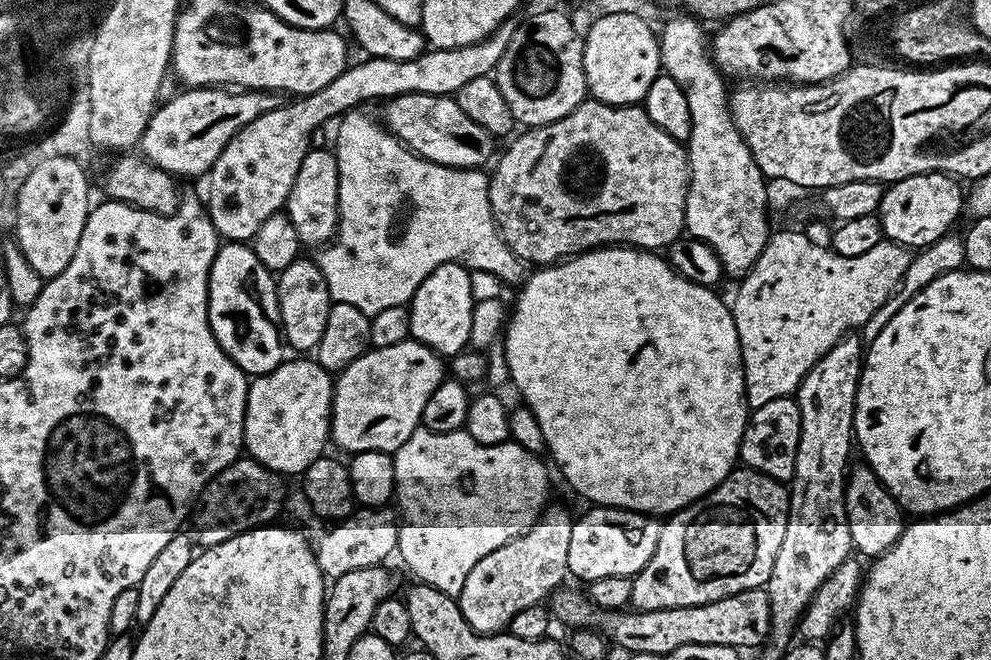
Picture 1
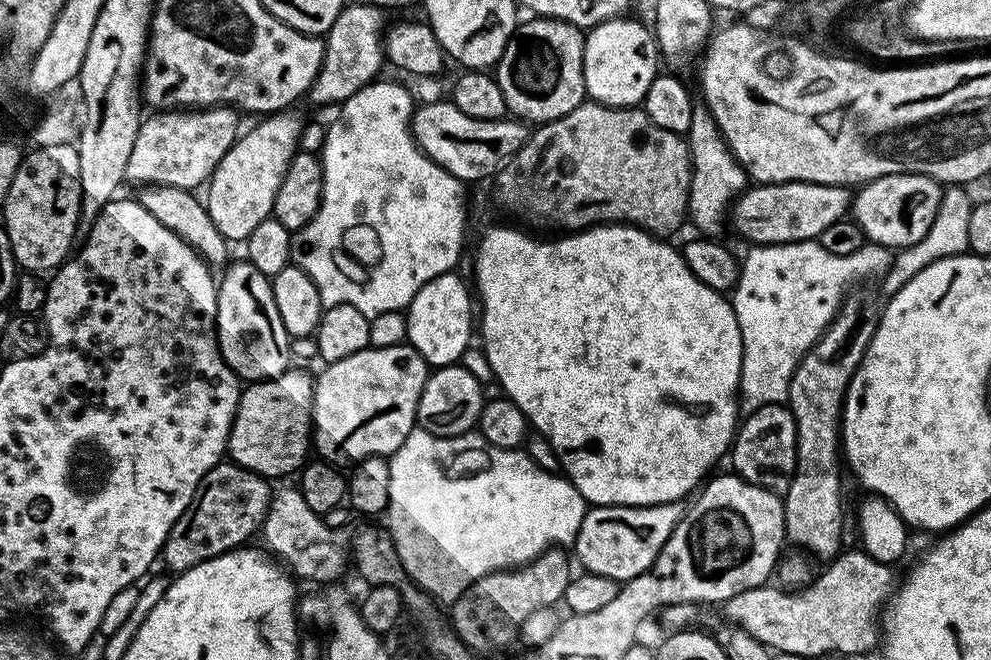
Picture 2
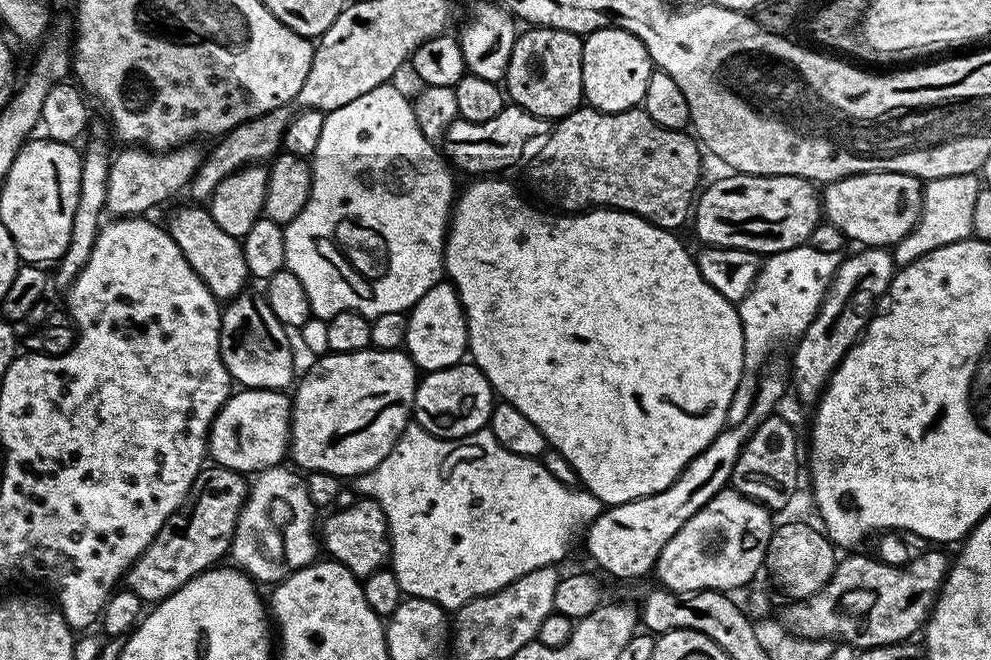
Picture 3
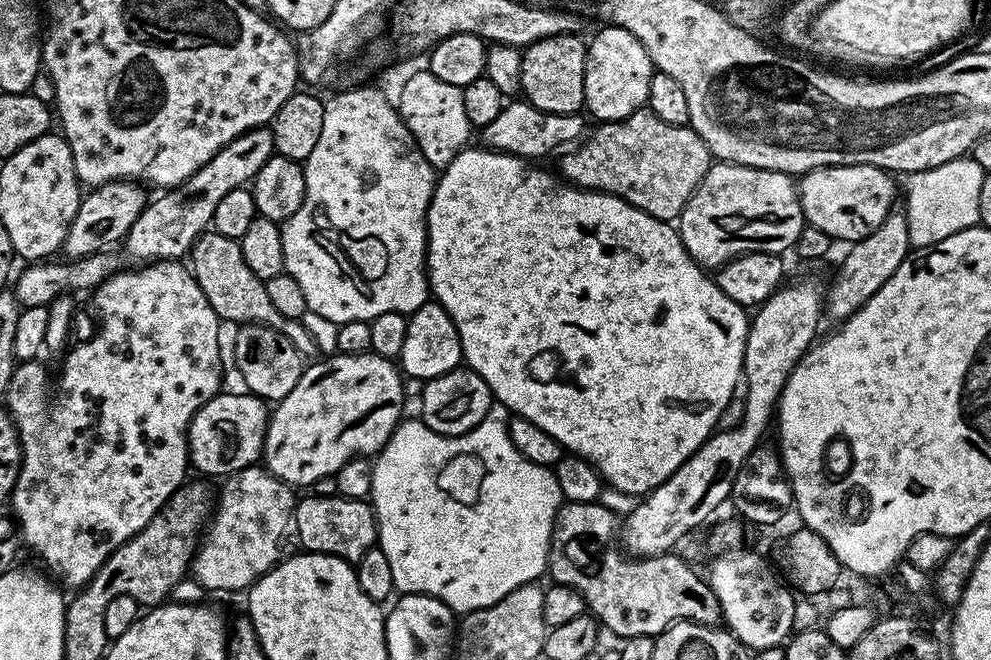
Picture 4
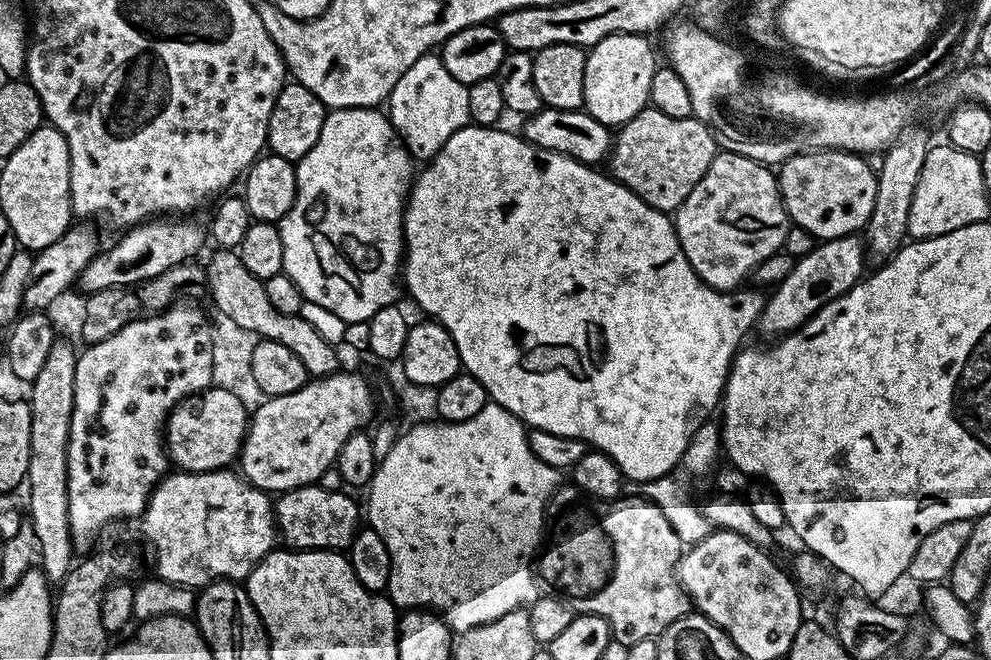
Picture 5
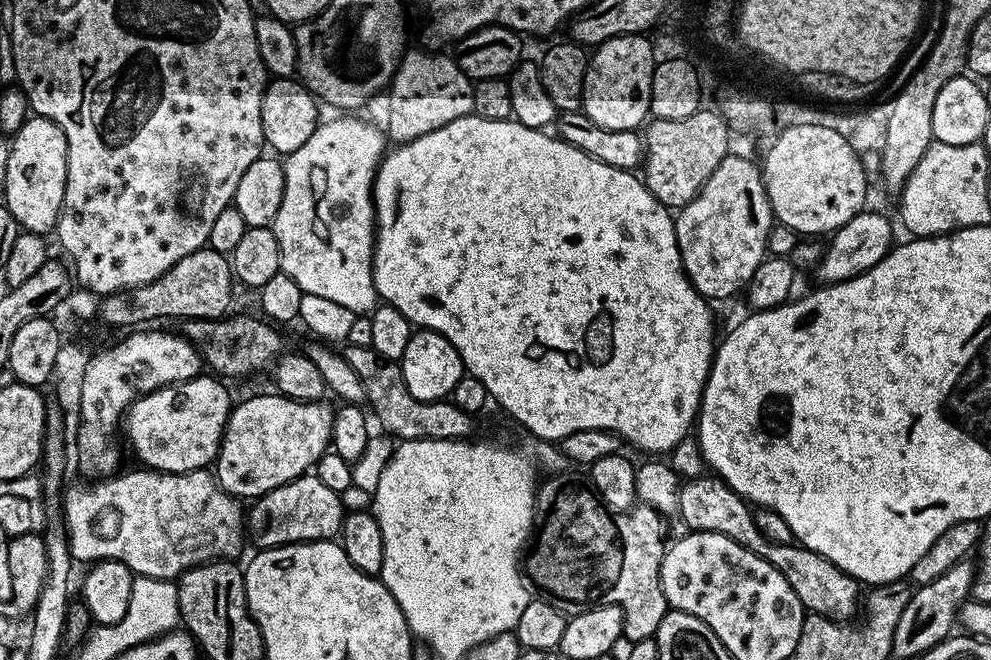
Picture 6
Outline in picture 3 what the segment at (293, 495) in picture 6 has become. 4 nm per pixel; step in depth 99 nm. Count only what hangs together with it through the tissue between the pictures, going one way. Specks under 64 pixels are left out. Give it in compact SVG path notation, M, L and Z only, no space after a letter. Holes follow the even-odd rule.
M374 498L357 499L356 504L348 509L335 509L327 513L324 528L319 529L318 536L329 557L346 566L357 576L365 578L383 569L390 560L390 541L388 539L388 519L382 506Z

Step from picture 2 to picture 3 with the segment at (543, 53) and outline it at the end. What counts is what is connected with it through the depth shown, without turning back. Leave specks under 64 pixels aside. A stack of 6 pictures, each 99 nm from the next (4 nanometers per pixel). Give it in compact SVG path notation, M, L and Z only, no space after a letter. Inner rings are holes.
M529 27L517 35L508 69L502 84L506 96L515 107L524 108L530 114L559 122L584 100L582 86L583 39L577 33L557 28Z

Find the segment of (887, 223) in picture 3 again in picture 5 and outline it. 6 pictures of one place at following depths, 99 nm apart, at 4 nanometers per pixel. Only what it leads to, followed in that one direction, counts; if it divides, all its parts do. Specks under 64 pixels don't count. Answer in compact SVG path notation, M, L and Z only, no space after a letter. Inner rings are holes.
M833 148L803 152L778 168L780 196L793 225L815 236L817 241L837 240L859 233L874 210L876 172L863 155Z

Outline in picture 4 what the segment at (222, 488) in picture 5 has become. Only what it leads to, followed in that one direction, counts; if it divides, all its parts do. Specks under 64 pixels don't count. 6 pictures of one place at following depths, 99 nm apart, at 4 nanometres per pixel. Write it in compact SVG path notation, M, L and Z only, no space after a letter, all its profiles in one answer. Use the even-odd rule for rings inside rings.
M263 466L233 472L223 484L224 489L218 492L210 523L199 541L190 572L196 583L209 593L243 593L275 564L288 559L297 547L298 496L292 493L295 492L293 485L271 475Z

